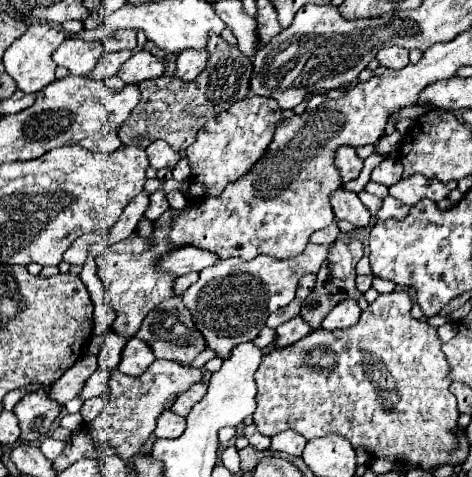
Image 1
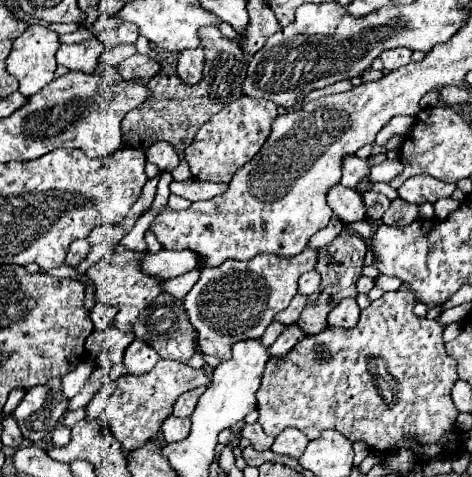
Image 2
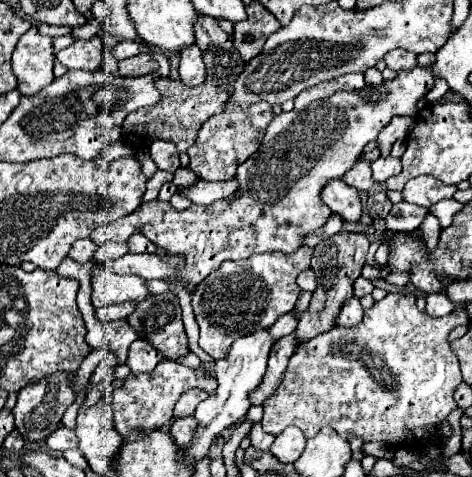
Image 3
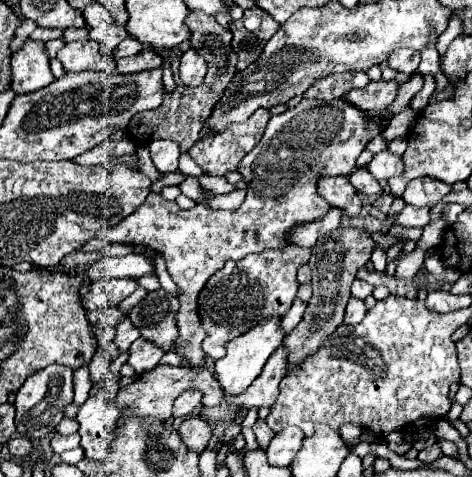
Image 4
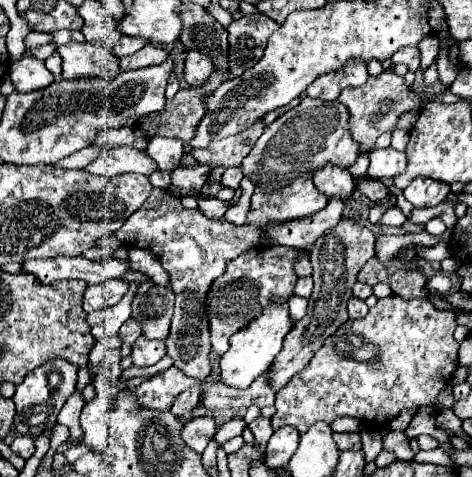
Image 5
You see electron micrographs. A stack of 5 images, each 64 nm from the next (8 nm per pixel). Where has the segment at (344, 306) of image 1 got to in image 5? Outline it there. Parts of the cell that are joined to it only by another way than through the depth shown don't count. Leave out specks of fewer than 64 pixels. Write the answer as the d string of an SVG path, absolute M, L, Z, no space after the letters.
M354 298L348 302L348 314L350 314L350 320L356 320L356 318L364 318L368 314L368 306L364 300L360 298Z

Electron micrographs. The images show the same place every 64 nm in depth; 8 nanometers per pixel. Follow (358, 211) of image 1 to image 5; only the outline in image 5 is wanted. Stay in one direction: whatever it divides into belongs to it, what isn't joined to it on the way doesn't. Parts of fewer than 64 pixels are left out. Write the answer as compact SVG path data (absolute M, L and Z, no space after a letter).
M326 164L324 168L316 170L312 176L316 188L326 196L342 196L344 200L352 200L354 180L346 168L336 168L336 164Z

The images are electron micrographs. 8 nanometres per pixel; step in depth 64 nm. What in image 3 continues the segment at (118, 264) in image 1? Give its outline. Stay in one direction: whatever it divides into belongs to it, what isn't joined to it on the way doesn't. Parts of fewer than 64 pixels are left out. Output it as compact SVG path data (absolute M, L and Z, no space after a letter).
M92 268L92 304L94 304L94 308L102 308L102 304L120 304L120 302L129 300L142 302L146 299L146 296L148 296L148 290L146 290L144 280L140 276L118 276L118 274L106 272L106 270L94 272L94 268Z

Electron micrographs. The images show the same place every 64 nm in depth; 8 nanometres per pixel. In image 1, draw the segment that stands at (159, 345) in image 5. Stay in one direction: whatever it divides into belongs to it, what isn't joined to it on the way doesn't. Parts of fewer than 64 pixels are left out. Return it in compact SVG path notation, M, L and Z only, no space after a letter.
M130 338L124 352L122 352L122 360L118 364L118 370L128 376L140 376L148 370L148 366L154 360L156 360L154 352L152 352L152 348L148 348L148 344L144 344L138 338Z

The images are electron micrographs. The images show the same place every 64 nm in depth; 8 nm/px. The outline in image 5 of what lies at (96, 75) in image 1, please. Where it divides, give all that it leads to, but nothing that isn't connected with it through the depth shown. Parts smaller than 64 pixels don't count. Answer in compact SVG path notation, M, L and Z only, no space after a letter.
M122 36L120 42L116 42L114 52L116 52L118 58L122 58L122 56L130 56L130 54L134 54L134 52L140 50L142 46L144 46L144 40L134 38L134 36Z

